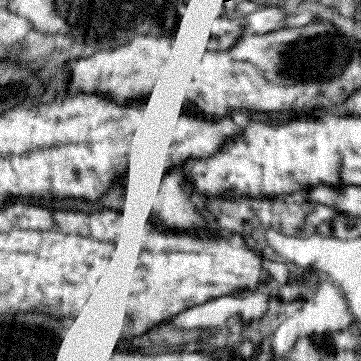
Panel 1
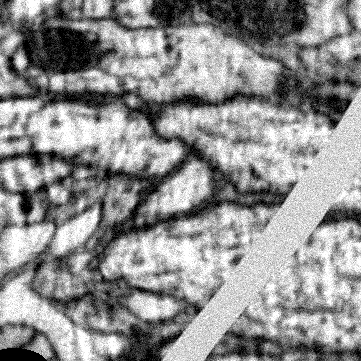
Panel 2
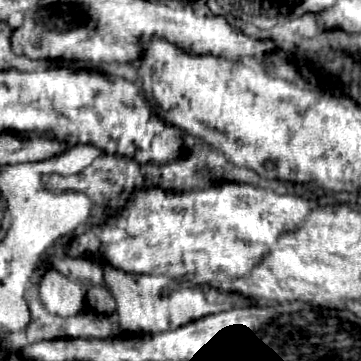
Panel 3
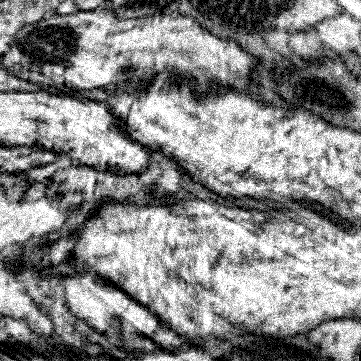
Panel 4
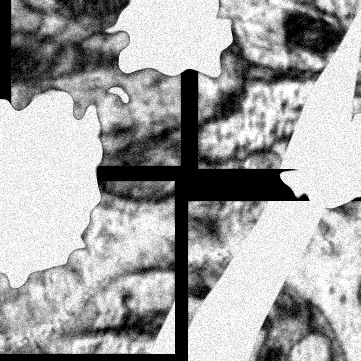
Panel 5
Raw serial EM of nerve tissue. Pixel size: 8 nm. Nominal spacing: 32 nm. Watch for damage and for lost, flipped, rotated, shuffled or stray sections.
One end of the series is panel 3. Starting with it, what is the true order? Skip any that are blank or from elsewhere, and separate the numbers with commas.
3, 5, 4, 1, 2

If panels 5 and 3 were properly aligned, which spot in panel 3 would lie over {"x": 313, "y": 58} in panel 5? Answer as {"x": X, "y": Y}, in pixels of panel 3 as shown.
{"x": 62, "y": 43}

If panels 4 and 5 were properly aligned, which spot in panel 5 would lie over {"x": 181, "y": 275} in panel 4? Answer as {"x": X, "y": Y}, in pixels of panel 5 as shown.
{"x": 88, "y": 255}

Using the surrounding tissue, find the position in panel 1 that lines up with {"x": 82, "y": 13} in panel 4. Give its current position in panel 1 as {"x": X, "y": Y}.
{"x": 283, "y": 30}

